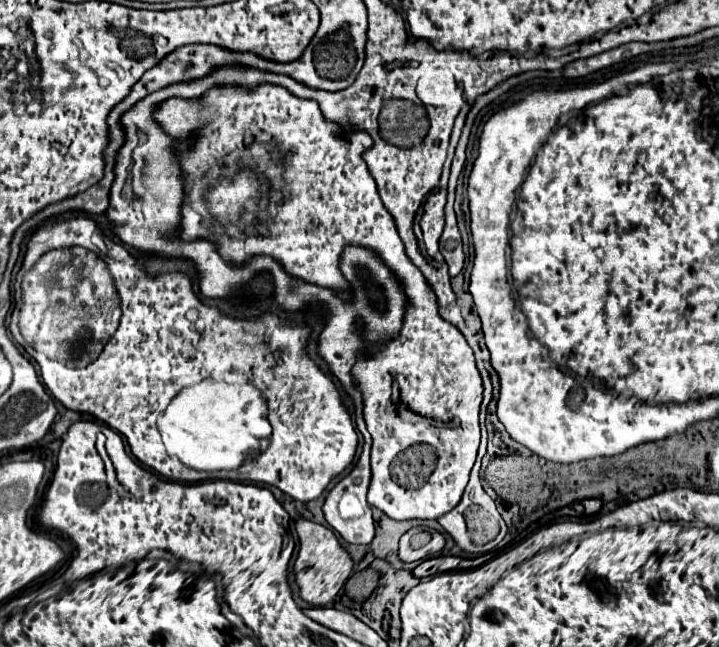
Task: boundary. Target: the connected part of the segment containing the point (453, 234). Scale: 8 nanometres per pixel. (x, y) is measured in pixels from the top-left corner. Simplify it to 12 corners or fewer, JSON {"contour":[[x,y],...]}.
{"contour":[[446,202],[446,227],[440,237],[440,253],[456,277],[464,265],[462,237],[452,205]]}

